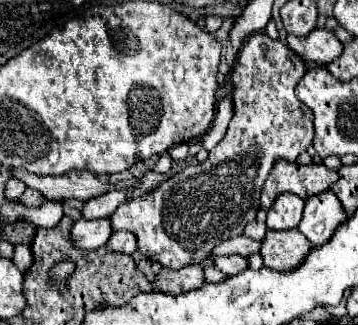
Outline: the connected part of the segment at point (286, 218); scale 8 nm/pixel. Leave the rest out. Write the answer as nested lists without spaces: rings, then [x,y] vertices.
[[[284,192],[268,208],[266,226],[272,228],[272,230],[290,230],[290,228],[296,228],[300,218],[302,218],[302,208],[304,208],[304,200],[300,196]]]

